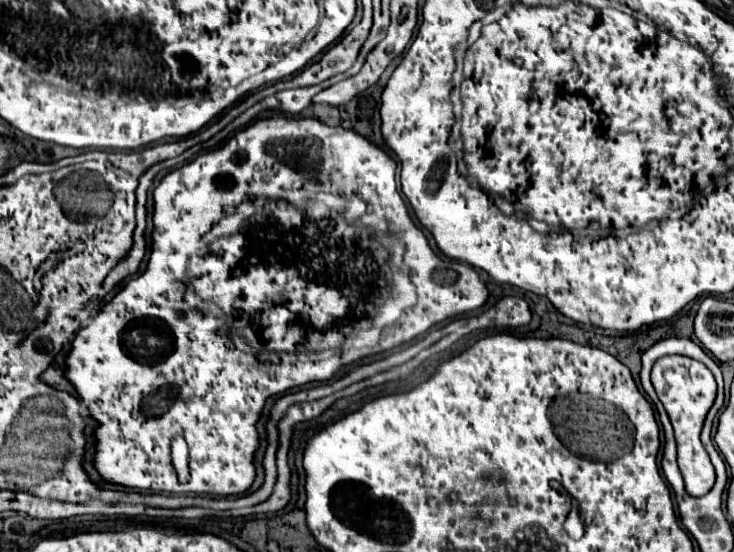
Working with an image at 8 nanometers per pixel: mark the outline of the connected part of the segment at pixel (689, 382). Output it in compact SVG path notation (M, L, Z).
M663 356L655 362L653 372L651 372L651 382L655 386L655 392L659 400L663 402L671 424L675 428L675 440L677 440L677 462L685 480L685 488L691 496L703 496L713 488L715 480L715 470L713 464L709 462L709 454L705 452L699 432L703 428L703 420L713 406L715 394L717 394L717 384L713 374L709 372L707 366L701 362L687 358L687 356Z

